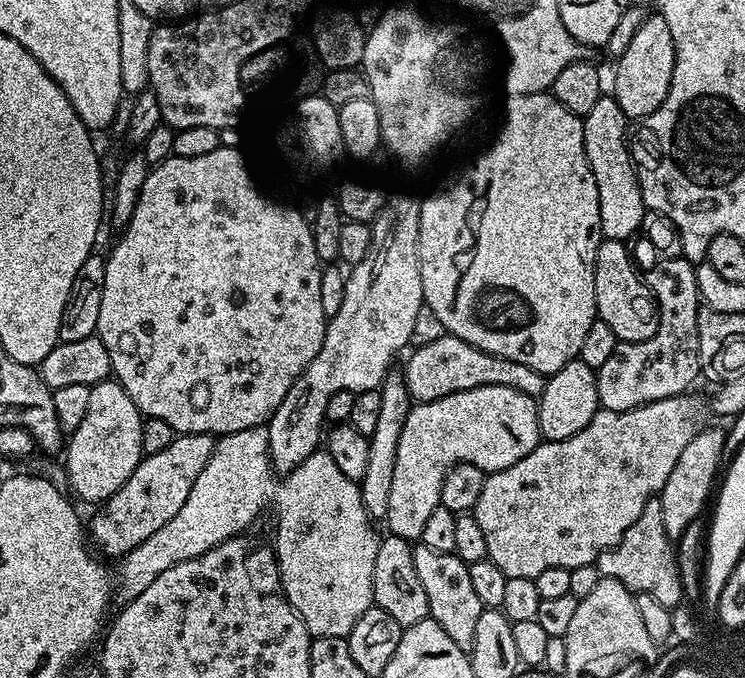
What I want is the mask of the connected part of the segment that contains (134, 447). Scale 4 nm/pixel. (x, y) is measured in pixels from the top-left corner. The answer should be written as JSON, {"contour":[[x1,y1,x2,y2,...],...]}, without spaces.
{"contour":[[115,378,92,385,90,410,86,410,86,418,82,418,78,430,74,430,66,440,68,484,72,487,71,495,77,501,80,499,99,505,110,499,123,486,126,478,134,474,145,455,142,438,144,422,145,417,141,416,138,406,130,402,130,394,126,394]]}

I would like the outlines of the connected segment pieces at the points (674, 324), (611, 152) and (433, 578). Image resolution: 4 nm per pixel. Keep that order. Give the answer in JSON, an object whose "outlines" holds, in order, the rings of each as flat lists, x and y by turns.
{"outlines":[[[663,258,655,261,649,272,643,273,644,283,647,284,652,296,656,300,656,311,660,313,658,330,654,330,651,338,646,342,617,343,614,354,610,354,609,360,596,369,596,381,598,382,598,398,600,407,615,412,625,412,642,407,643,404,658,402,662,398,682,396,689,391,688,388,697,379,701,379,700,351,698,350,698,314,702,311,702,301,698,294,698,278,696,277,696,265,684,259]],[[602,94,590,114,582,117,584,122,584,149,594,182,598,186,598,214,600,235,606,240,631,241,631,236,644,227,644,199,640,189,641,177,636,176,632,156,628,153,628,127,630,121,622,114,616,97]],[[421,543,413,547,412,553,414,554,414,568,418,570,418,578,426,590,429,617,434,622,438,622,442,630,446,630,446,635,462,651,471,653,474,646,474,629,485,607,474,590,468,569,469,564,462,558,458,558,455,552,438,554,438,550,430,550,430,546]]]}

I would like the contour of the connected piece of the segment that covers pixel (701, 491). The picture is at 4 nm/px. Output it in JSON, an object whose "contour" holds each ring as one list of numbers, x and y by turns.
{"contour":[[705,426,694,438,690,438,690,443,687,444,686,450,682,450,674,470,670,470,666,486,658,494,662,506,662,522,666,526,666,534,673,542,679,541,679,536,703,514,704,507,706,509,709,507,710,497,713,495,714,485,722,468,720,459,726,433,723,427,721,429,712,427]]}

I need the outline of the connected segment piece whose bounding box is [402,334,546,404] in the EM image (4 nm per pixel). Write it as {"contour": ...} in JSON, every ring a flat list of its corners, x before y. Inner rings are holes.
{"contour":[[445,334,438,338,438,342,419,345,415,351,402,375,408,383,408,392,413,401,421,404,429,404,462,390,474,390,478,386,510,386,510,390,518,390,537,398,544,389,546,377,538,370,530,370,530,366,522,366,522,362,510,362,510,358,486,354,478,350,478,346,470,346,470,342,462,342,462,338,457,336]]}

